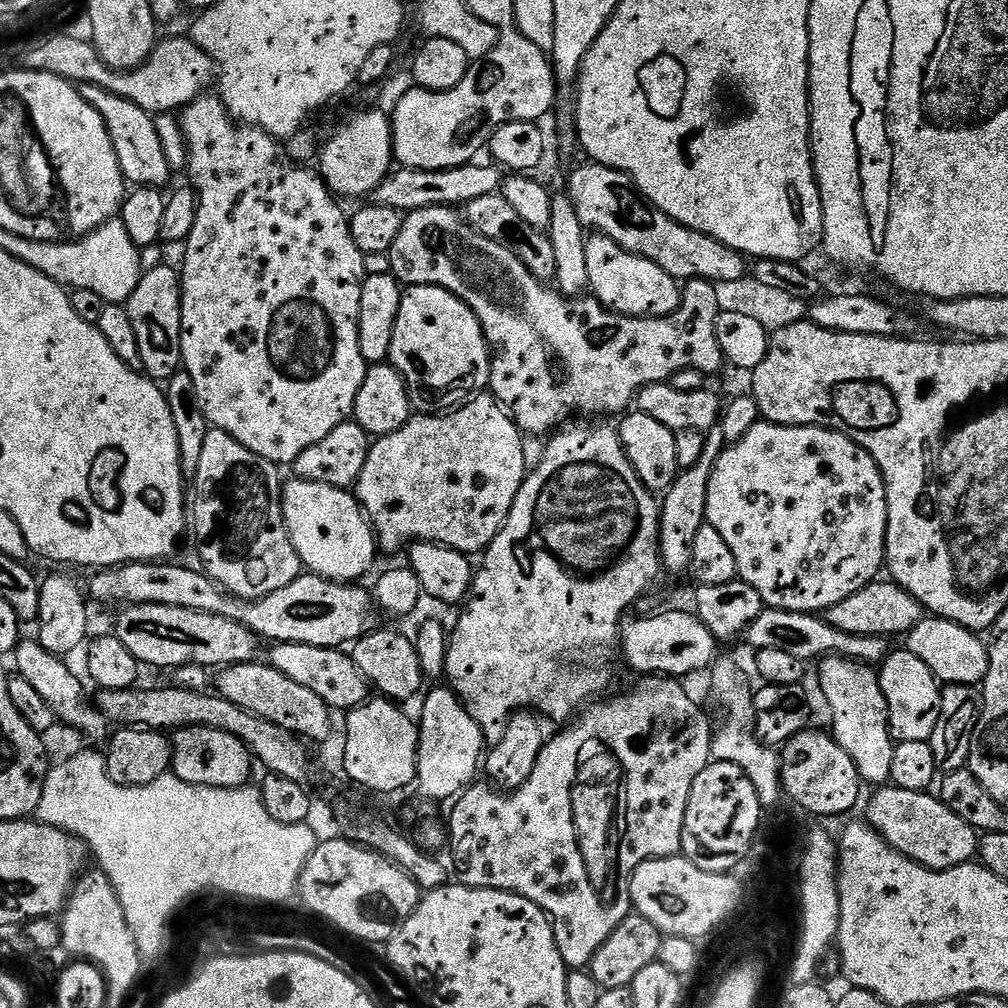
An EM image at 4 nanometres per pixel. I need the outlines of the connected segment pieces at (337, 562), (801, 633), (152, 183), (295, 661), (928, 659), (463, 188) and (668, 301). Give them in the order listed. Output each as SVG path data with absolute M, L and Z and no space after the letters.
M289 479L283 485L280 494L280 505L284 515L284 525L290 534L290 542L296 553L300 555L300 563L313 576L320 576L323 580L337 582L360 582L363 576L372 568L378 553L376 533L368 517L364 515L359 500L347 488L335 488L319 484L313 480Z
M765 607L764 612L748 627L746 641L752 650L786 650L794 658L805 662L819 661L821 658L838 655L849 660L859 660L869 666L876 666L883 661L890 651L889 641L882 636L855 636L840 632L830 626L827 619L807 612L787 612L777 608Z
M85 84L82 88L84 101L98 114L102 114L102 122L110 134L110 142L114 142L114 154L118 154L118 166L122 170L125 181L137 188L163 189L172 168L168 165L168 152L164 149L164 140L156 129L153 113L134 106L126 98L113 92L107 92L93 84Z
M309 644L271 645L272 653L266 656L267 663L277 668L286 678L298 682L298 686L306 686L306 690L314 690L322 702L326 702L333 710L351 710L363 704L370 696L370 685L358 670L351 655L340 648L319 648Z
M929 615L921 618L911 632L907 633L907 651L914 653L930 670L936 675L941 685L949 684L970 684L973 686L983 685L990 658L990 648L987 643L983 644L977 633L971 632L968 628L958 626L954 622L944 620L940 616Z
M473 162L463 164L460 168L446 170L418 170L417 168L401 168L388 173L388 177L373 190L371 203L378 206L390 206L402 214L422 210L423 208L451 208L467 206L474 198L482 198L491 192L499 193L502 183L502 172L491 163Z
M592 234L587 237L587 241L586 274L591 295L611 312L619 312L621 316L670 316L680 305L681 285L670 274L666 274L662 266L622 250L622 246L618 246L618 242L614 242L609 236Z

